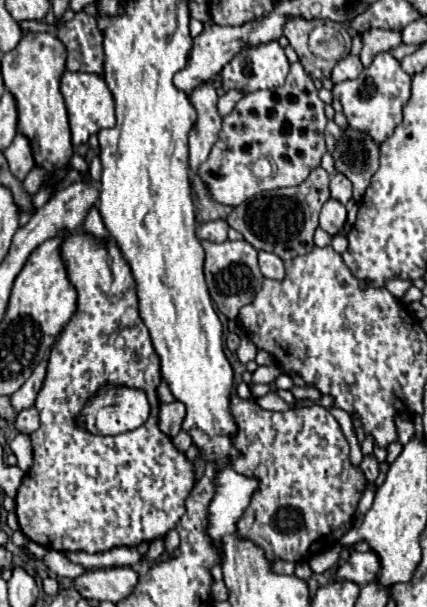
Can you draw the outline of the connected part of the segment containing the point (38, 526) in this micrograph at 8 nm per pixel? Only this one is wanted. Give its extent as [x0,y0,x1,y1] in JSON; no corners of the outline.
[16,232,196,554]

